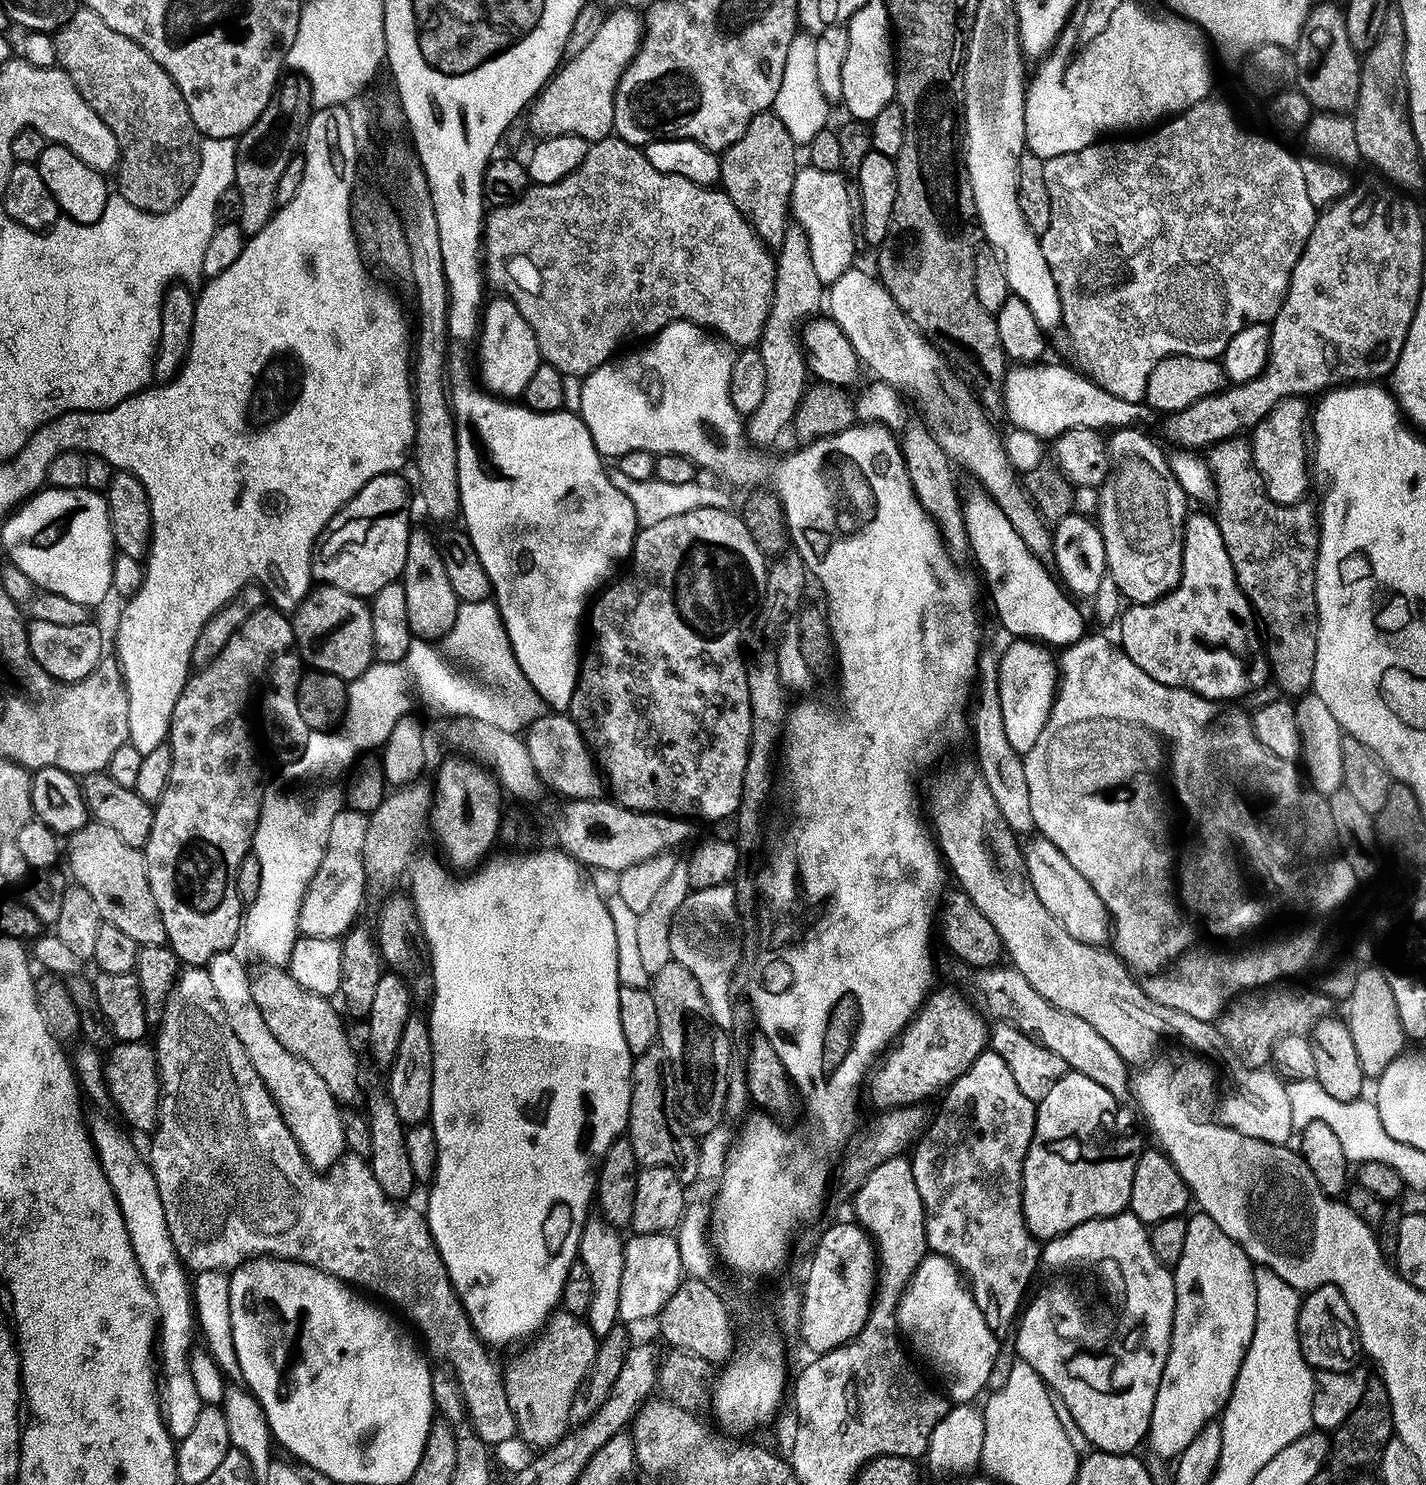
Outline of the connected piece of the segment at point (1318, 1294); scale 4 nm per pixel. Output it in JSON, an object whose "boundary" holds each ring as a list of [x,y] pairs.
{"boundary":[[[1322,1284],[1301,1299],[1296,1333],[1309,1368],[1322,1372],[1347,1372],[1353,1367],[1352,1359],[1357,1349],[1348,1348],[1354,1344],[1352,1311],[1333,1284]]]}

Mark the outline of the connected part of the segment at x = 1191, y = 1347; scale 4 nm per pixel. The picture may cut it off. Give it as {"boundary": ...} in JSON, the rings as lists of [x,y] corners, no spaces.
{"boundary":[[[1193,1211],[1187,1222],[1186,1246],[1174,1269],[1172,1341],[1146,1437],[1158,1455],[1169,1458],[1179,1456],[1202,1426],[1223,1413],[1256,1325],[1252,1259],[1204,1212]]]}

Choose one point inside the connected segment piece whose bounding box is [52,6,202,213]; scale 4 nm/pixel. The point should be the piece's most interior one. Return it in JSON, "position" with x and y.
{"position":[159,145]}

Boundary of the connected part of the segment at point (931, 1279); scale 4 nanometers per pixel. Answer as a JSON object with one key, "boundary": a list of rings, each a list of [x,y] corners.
{"boundary":[[[928,1254],[913,1272],[912,1279],[907,1283],[906,1292],[897,1299],[896,1322],[899,1333],[905,1341],[930,1363],[932,1368],[942,1378],[948,1398],[958,1406],[966,1406],[981,1391],[984,1392],[990,1375],[991,1366],[998,1345],[997,1333],[992,1331],[980,1313],[980,1307],[972,1299],[969,1289],[962,1283],[961,1273],[955,1264],[945,1256]]]}

